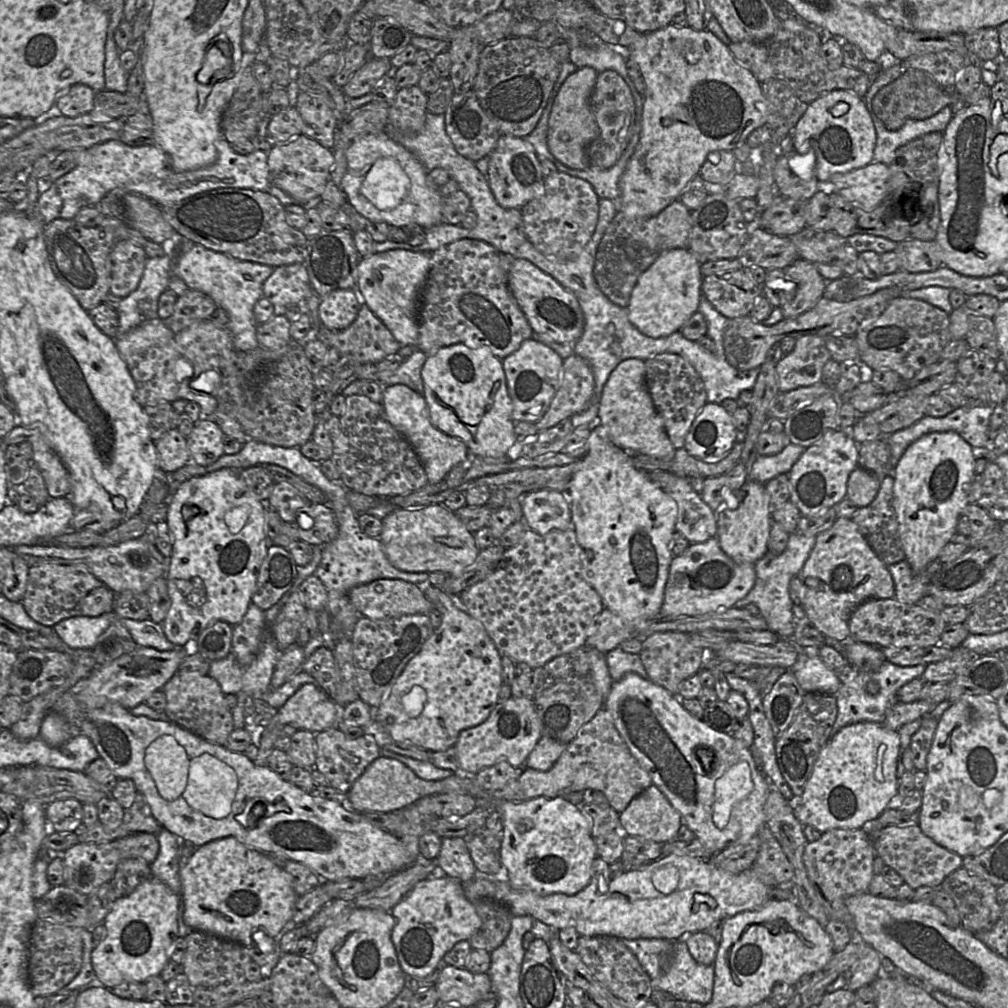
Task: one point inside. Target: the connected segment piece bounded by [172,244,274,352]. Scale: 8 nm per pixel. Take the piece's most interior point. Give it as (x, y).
(234, 285)

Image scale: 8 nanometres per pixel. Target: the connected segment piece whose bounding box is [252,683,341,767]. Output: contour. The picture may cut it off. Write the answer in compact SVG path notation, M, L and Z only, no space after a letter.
M317 684L302 685L287 701L280 707L277 713L272 717L269 725L265 727L259 741L259 751L257 758L252 761L257 766L267 766L267 758L275 748L274 743L281 735L285 725L291 725L298 730L308 730L313 733L319 733L331 727L335 727L339 720L341 708L329 697L329 695Z

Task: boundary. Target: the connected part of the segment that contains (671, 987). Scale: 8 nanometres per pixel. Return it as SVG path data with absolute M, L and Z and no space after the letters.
M639 938L621 940L635 954L648 973L654 990L665 991L675 999L700 1002L703 1005L710 1003L715 983L714 964L704 965L697 962L684 939Z

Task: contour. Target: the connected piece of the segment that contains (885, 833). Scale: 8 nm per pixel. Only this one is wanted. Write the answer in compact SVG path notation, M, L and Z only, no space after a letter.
M887 825L872 836L876 856L893 868L913 890L929 886L939 888L943 880L962 867L962 857L935 843L918 825Z

